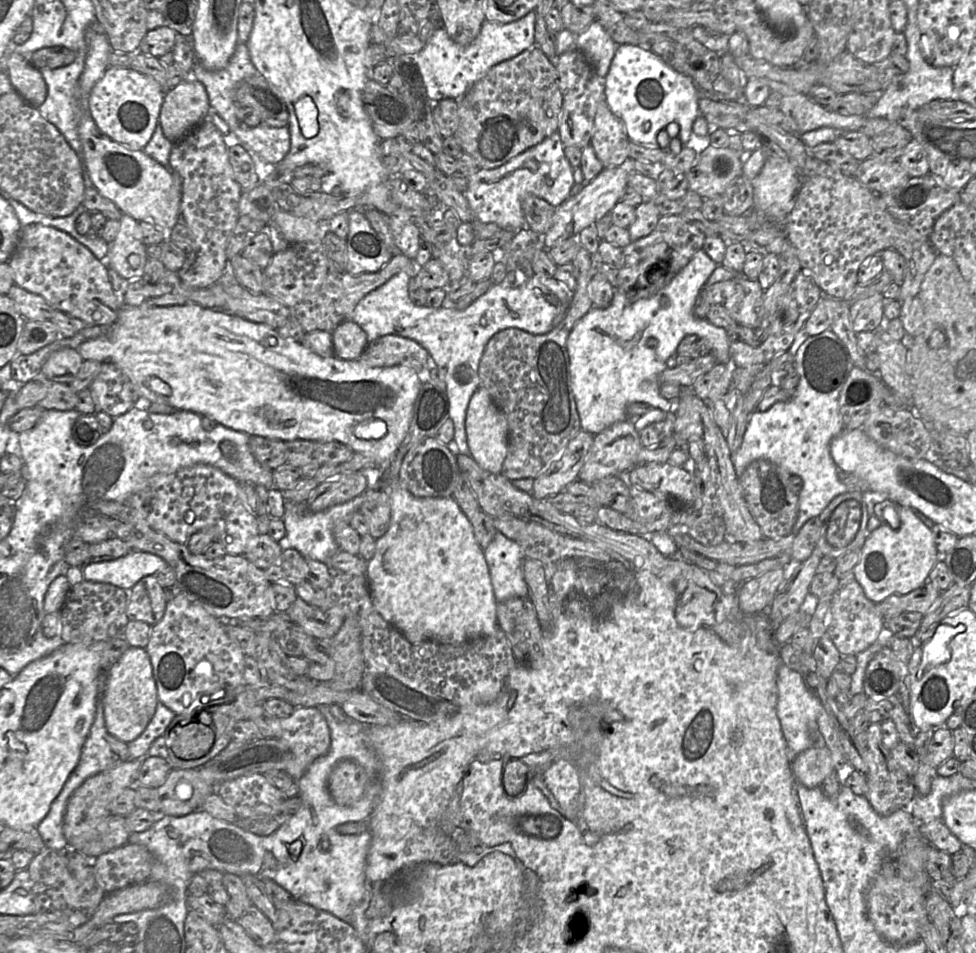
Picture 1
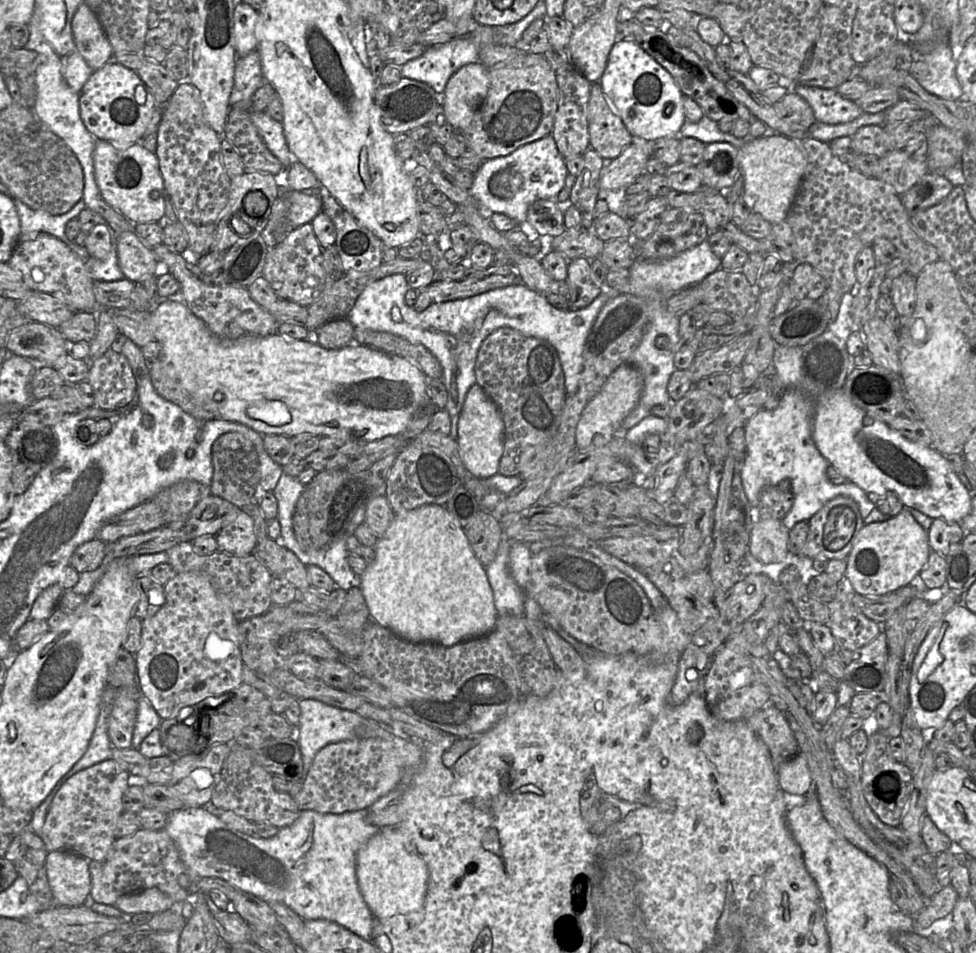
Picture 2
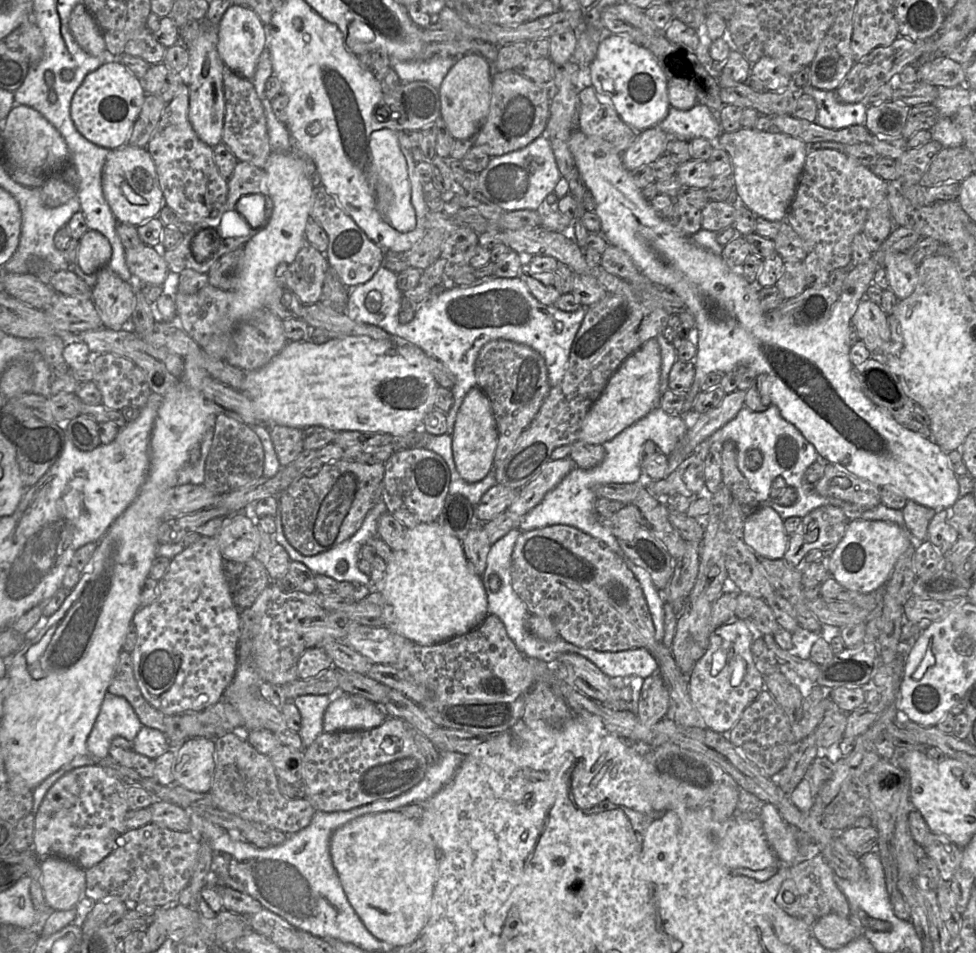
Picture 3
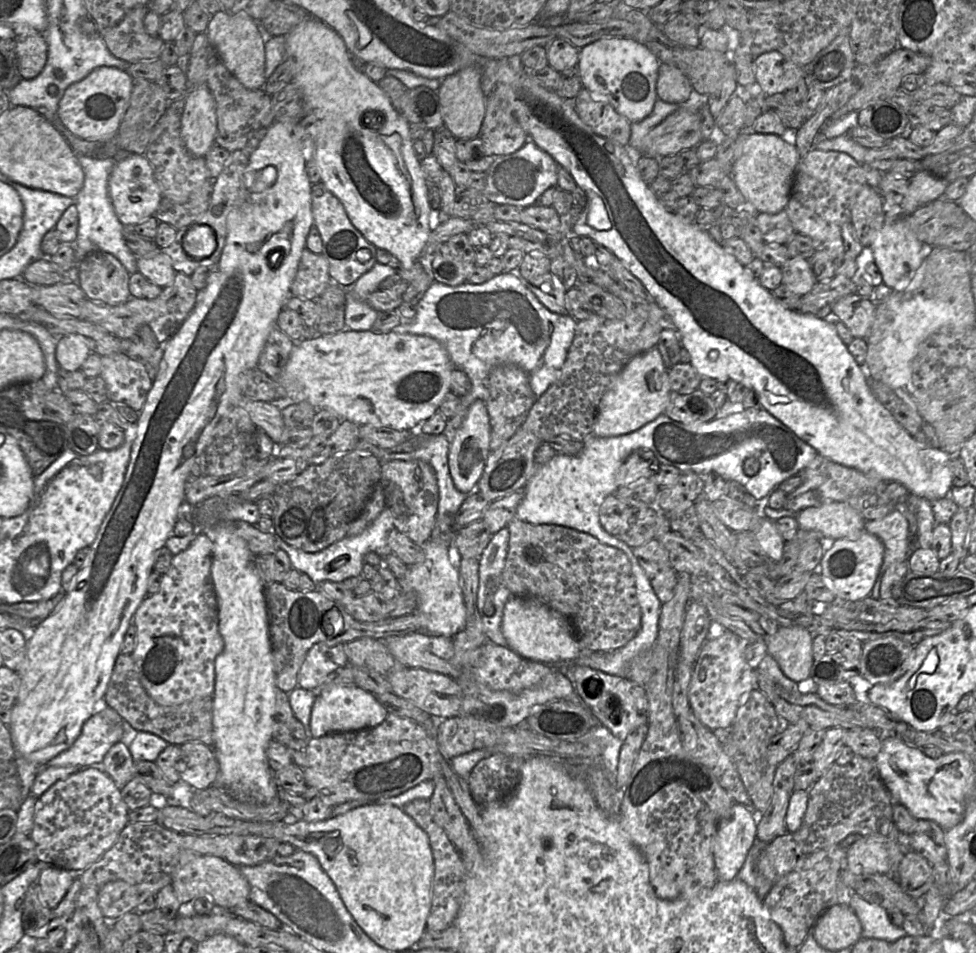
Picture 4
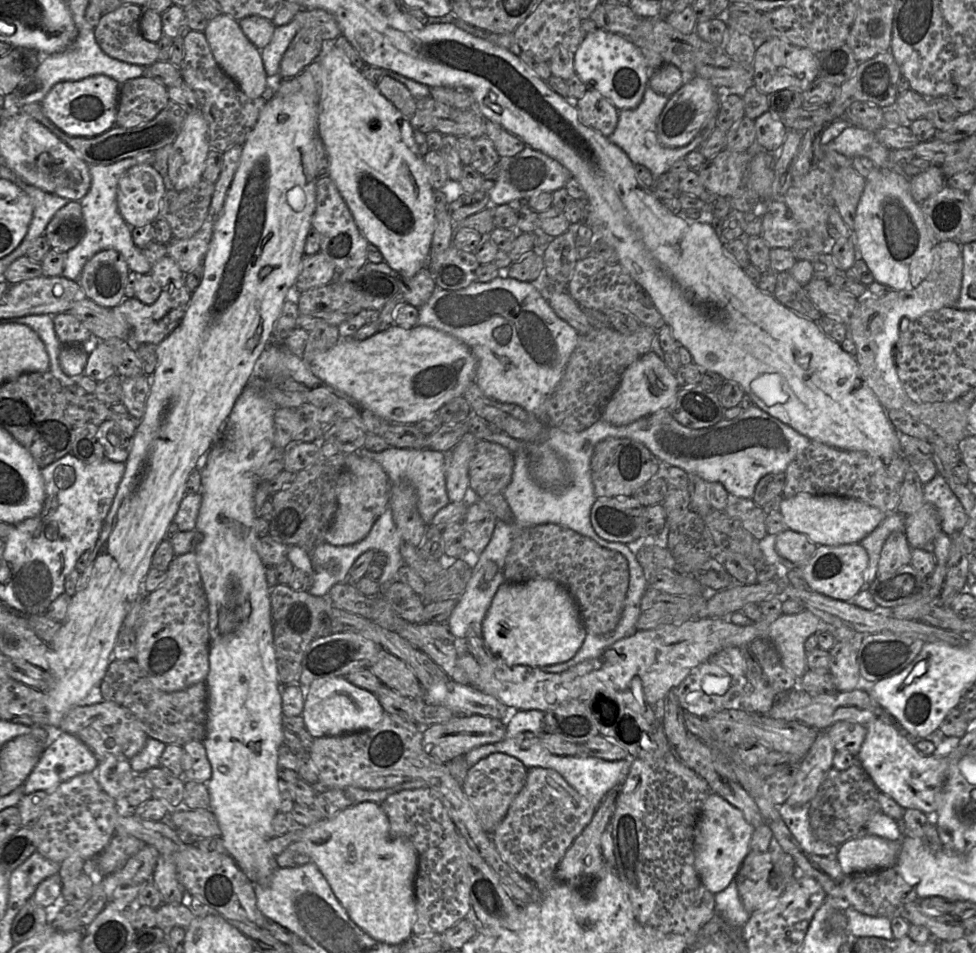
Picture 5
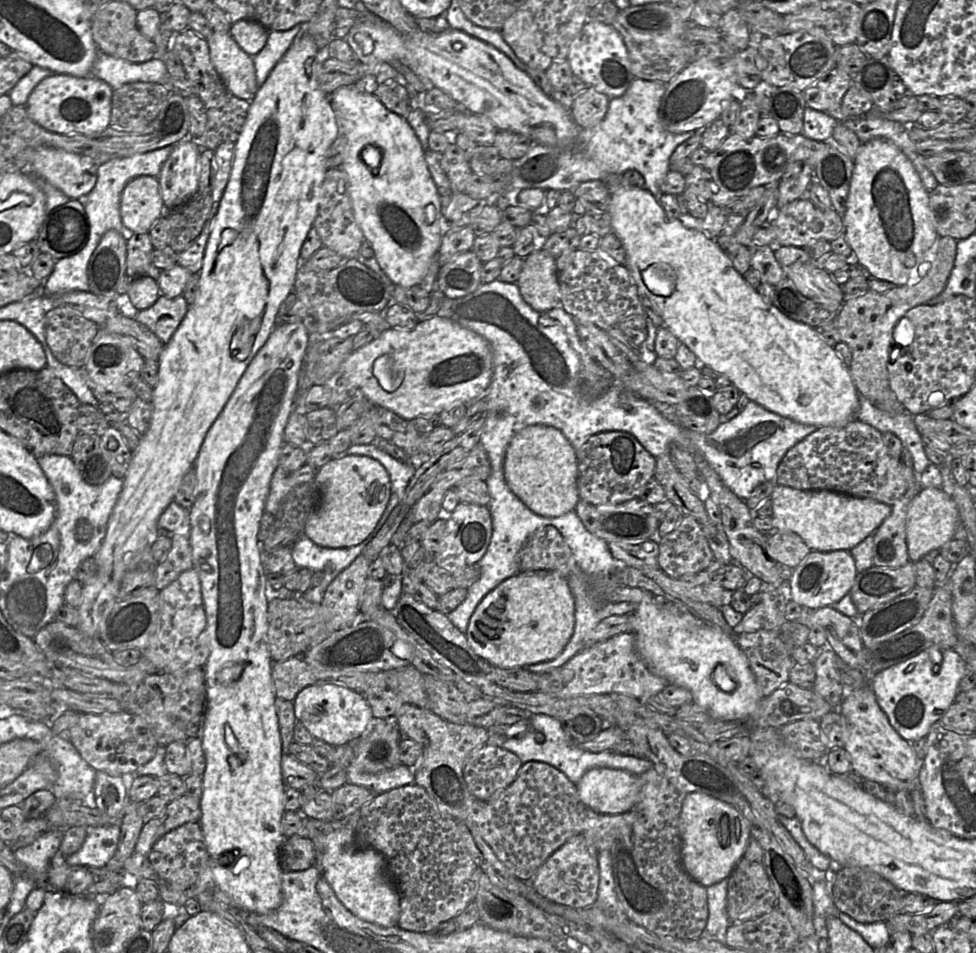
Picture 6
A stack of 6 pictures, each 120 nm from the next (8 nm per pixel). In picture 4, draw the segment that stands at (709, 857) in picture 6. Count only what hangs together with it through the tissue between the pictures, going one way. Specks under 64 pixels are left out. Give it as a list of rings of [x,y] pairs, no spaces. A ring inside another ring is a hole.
[[[734,803],[729,815],[723,818],[713,840],[713,856],[717,873],[717,881],[730,881],[737,874],[745,862],[750,848],[756,840],[757,820],[750,806]]]

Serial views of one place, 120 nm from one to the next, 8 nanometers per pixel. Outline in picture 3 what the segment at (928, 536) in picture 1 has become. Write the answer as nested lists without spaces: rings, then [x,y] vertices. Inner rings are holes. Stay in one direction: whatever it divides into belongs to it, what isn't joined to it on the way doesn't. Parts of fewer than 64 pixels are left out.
[[[851,520],[845,535],[829,554],[829,571],[844,587],[872,593],[885,587],[900,556],[911,546],[912,536],[904,526],[882,520]]]

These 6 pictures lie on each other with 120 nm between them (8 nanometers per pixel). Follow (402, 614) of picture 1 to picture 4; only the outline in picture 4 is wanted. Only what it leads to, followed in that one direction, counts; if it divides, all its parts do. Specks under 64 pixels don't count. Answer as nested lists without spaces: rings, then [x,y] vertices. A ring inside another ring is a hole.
[[[428,540],[424,545],[424,561],[407,567],[402,579],[398,579],[403,591],[413,591],[418,596],[417,612],[421,616],[422,631],[431,635],[440,635],[453,638],[464,629],[467,620],[467,611],[464,604],[463,593],[459,582],[457,558],[453,548]]]

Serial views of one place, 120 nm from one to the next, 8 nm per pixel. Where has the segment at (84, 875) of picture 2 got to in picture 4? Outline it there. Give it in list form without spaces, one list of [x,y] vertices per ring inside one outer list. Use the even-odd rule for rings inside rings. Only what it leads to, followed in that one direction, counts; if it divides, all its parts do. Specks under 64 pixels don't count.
[[[49,866],[42,870],[37,880],[43,903],[55,909],[67,894],[76,875],[66,869]]]

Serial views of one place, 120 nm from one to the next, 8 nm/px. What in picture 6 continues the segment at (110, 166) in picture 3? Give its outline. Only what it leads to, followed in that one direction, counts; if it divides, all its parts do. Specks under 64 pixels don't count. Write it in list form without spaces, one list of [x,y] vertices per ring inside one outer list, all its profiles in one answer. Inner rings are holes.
[[[142,175],[130,180],[121,194],[120,211],[127,233],[149,232],[166,211],[158,178]]]

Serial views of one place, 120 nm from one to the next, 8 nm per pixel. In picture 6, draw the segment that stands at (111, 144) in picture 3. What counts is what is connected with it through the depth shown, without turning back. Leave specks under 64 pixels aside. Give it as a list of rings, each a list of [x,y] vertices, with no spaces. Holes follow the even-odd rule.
[[[53,74],[39,82],[25,104],[28,116],[40,127],[57,134],[96,134],[109,126],[113,89],[91,75]]]

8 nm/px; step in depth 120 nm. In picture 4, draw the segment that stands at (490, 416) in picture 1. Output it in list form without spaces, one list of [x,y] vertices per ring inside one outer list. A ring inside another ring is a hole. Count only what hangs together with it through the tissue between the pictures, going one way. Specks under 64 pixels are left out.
[[[475,400],[468,408],[467,415],[457,429],[453,441],[449,445],[448,464],[453,483],[457,490],[470,494],[477,492],[476,485],[483,473],[490,454],[491,427],[486,403]]]

